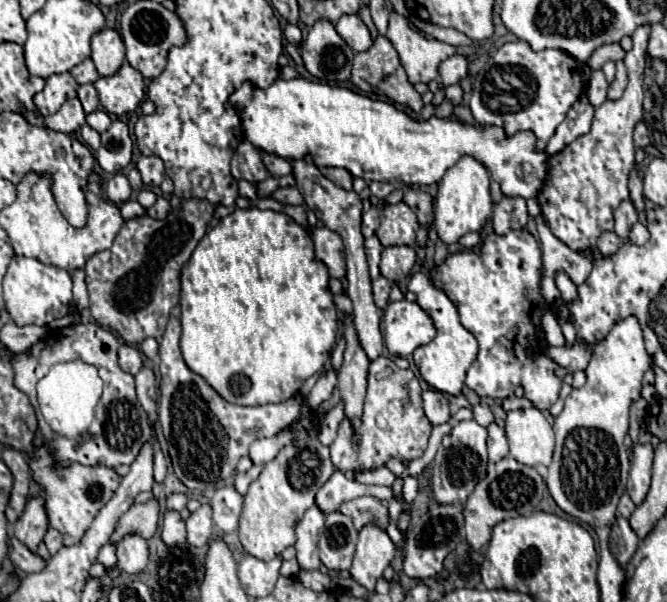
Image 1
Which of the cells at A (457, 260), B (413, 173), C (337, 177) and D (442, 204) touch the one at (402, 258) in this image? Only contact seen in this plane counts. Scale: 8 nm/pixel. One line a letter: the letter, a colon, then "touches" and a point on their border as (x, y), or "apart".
A: apart
B: apart
C: apart
D: apart

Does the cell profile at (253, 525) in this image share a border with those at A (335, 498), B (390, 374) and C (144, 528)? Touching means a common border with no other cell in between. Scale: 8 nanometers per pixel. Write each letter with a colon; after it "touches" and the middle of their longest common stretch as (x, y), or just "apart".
A: touches (321, 487)
B: touches (330, 459)
C: apart

